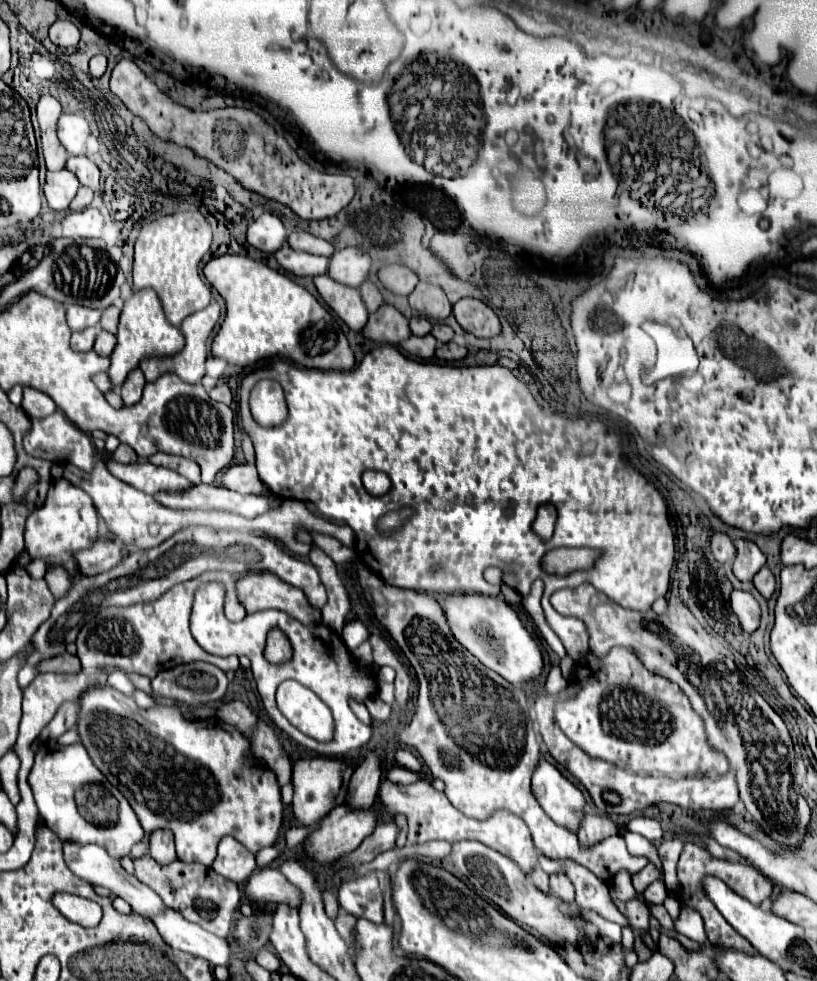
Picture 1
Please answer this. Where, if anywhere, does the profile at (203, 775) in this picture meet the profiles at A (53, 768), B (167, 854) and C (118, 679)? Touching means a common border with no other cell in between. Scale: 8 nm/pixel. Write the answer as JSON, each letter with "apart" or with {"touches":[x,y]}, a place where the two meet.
{"A":{"touches":[118,790]},"B":{"touches":[173,839]},"C":{"touches":[118,690]}}

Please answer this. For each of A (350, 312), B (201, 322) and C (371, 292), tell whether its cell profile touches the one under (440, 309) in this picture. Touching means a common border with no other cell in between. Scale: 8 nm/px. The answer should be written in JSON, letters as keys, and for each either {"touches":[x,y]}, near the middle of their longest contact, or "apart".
{"A":"apart","B":"apart","C":"apart"}

